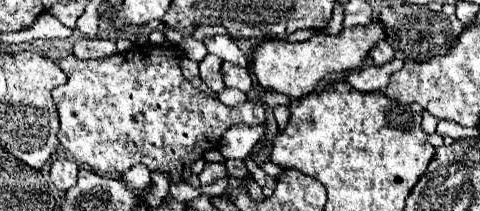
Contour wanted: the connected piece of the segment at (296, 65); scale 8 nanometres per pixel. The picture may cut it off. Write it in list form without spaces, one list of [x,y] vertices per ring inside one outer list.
[[[372,20],[366,26],[354,26],[354,28],[342,28],[336,36],[312,36],[304,42],[272,42],[264,40],[254,48],[254,54],[248,56],[254,64],[254,72],[258,76],[258,82],[274,92],[286,94],[290,98],[302,98],[316,90],[318,82],[326,78],[330,72],[342,72],[360,68],[364,60],[368,58],[372,46],[376,46],[380,40],[386,38],[384,24],[378,20]]]

